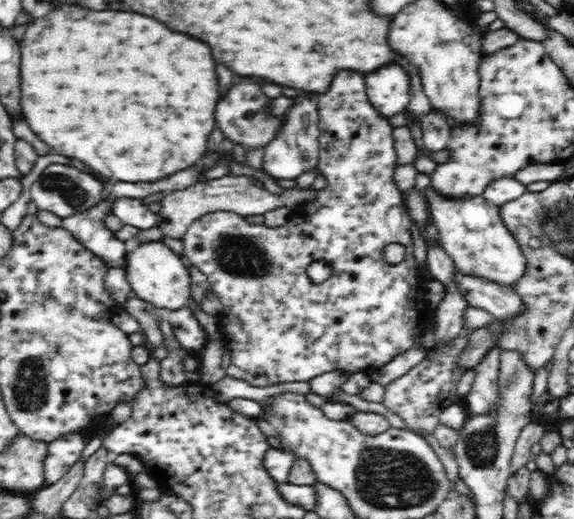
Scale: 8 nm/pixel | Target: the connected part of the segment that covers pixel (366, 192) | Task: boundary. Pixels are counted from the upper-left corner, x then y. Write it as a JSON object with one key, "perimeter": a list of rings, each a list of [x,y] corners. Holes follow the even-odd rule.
{"perimeter":[[[337,71],[333,77],[333,83],[329,89],[317,97],[317,109],[320,119],[320,153],[317,170],[327,179],[327,188],[318,190],[313,200],[307,201],[311,208],[311,215],[305,221],[305,225],[295,225],[289,220],[281,227],[265,227],[262,223],[249,223],[243,215],[232,211],[213,211],[207,215],[201,215],[197,221],[189,225],[189,229],[181,235],[183,245],[184,260],[187,264],[197,267],[209,280],[209,287],[213,294],[221,301],[222,309],[217,315],[221,331],[225,336],[226,348],[230,351],[231,363],[226,369],[226,375],[243,379],[253,385],[253,387],[267,387],[275,383],[291,383],[291,381],[309,381],[330,371],[343,370],[344,372],[368,372],[393,361],[393,358],[411,349],[413,345],[419,343],[423,329],[432,319],[433,308],[425,299],[426,280],[417,270],[417,262],[413,256],[413,237],[411,236],[410,215],[404,205],[404,198],[401,190],[397,187],[393,179],[394,169],[398,166],[397,152],[394,148],[394,138],[388,118],[378,112],[373,104],[369,102],[366,94],[365,78],[361,73],[355,71]],[[389,243],[399,243],[405,246],[403,260],[398,264],[389,264],[383,258],[385,247]],[[311,261],[324,261],[333,270],[331,277],[323,283],[312,283],[307,276],[307,267]]]}

